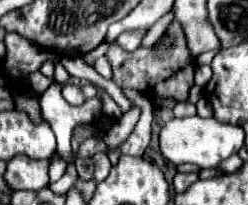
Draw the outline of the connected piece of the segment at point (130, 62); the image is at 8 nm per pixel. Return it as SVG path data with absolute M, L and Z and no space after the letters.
M172 20L166 28L166 34L148 48L138 48L134 52L126 52L118 46L116 40L108 42L106 58L112 66L112 82L116 82L120 88L134 88L140 94L144 94L152 104L158 104L158 100L176 100L186 102L188 92L194 86L194 72L196 72L196 60L186 44L186 34L180 22Z

